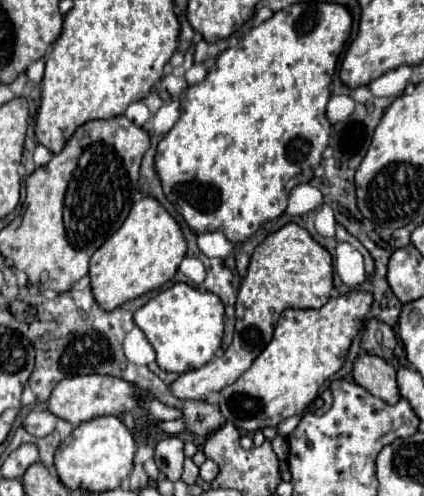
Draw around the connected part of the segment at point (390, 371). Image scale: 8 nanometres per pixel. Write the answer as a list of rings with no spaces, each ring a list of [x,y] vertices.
[[[361,352],[353,362],[351,374],[361,388],[385,400],[387,404],[395,404],[401,398],[395,382],[395,368],[375,354]]]

